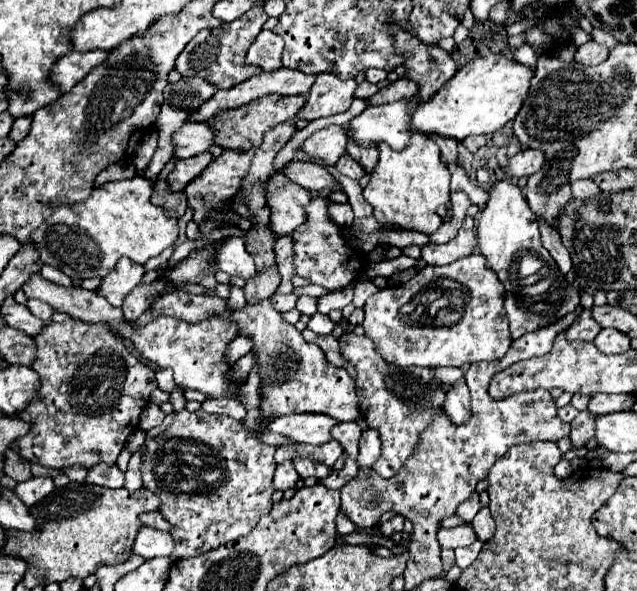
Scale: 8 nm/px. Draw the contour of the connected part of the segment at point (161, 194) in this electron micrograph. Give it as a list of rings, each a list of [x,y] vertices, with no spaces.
[[[173,158],[169,164],[165,164],[165,168],[161,170],[161,176],[155,182],[155,194],[153,194],[151,200],[153,200],[153,204],[163,206],[169,212],[169,216],[177,216],[179,218],[179,216],[183,216],[183,212],[187,208],[185,194],[169,192],[169,184],[167,184],[167,176],[169,176],[169,172],[173,172],[175,164],[177,164],[177,158]]]

